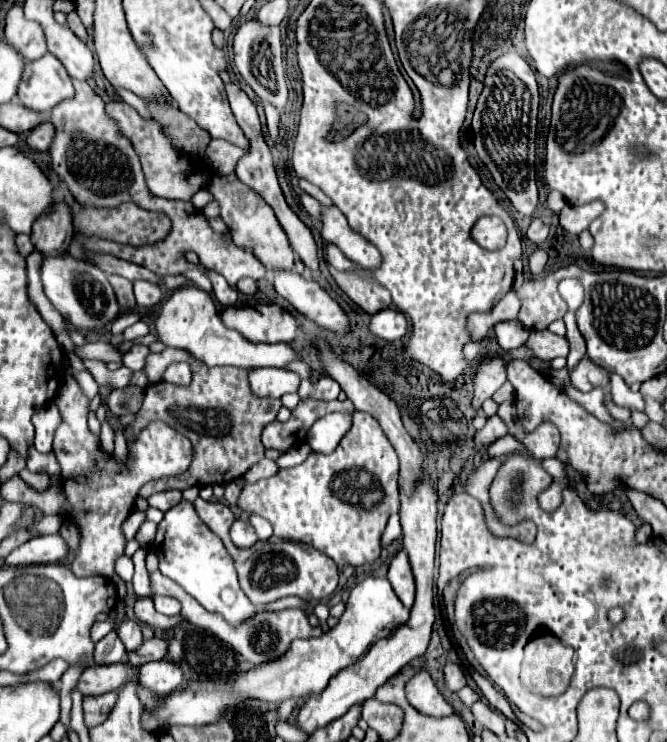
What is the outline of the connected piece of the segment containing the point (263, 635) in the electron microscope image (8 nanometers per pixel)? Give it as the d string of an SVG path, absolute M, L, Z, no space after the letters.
M161 571L149 573L149 579L151 579L151 591L153 591L153 595L169 595L169 597L179 599L181 605L183 605L181 615L185 615L189 623L193 623L193 625L197 625L197 627L201 627L201 629L207 629L207 631L215 633L219 639L231 643L233 649L235 649L237 653L241 653L251 665L259 665L259 663L263 663L263 661L281 657L281 655L289 649L291 641L297 639L297 637L315 637L315 635L321 635L319 629L315 629L315 627L309 625L307 615L305 615L301 609L285 609L285 611L279 611L279 613L259 611L253 619L245 621L243 625L231 627L221 615L205 611L205 609L203 609L189 593L185 593L177 583L173 583L169 577L161 575Z

